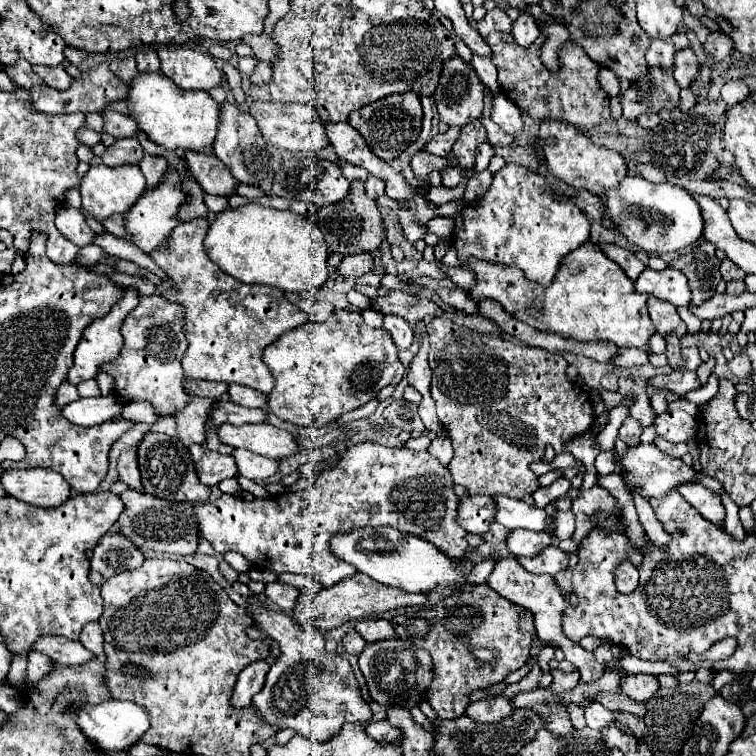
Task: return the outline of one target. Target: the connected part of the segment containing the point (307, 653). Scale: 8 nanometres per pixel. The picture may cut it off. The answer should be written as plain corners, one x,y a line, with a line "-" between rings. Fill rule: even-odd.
255,594
247,598
247,610
251,612
253,626
275,642
279,642
281,648
277,660
267,672
263,690
253,696
253,706
259,710
265,722
277,726
279,730
293,728
295,732
315,742
327,742
341,730
343,724
367,724
371,720
369,702
361,696
359,684
351,672
347,658
339,656
337,652
327,652
325,638
319,630
299,630
293,624
291,616
265,606
-
315,638
317,642
313,644
311,640

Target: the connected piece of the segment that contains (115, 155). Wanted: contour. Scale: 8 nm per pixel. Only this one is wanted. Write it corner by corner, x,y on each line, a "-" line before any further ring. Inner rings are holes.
121,138
113,146
109,146
101,158
103,158
103,164
115,168
115,166
123,166
123,164
137,164
137,162
141,162
143,156
145,156
145,152
139,146
137,138

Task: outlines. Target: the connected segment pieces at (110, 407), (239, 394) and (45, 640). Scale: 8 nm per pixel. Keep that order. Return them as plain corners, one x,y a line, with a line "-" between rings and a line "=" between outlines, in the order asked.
97,396
97,398
79,398
63,408
63,416
77,426
97,426
101,422
113,420
121,414
123,404
113,396
=
241,384
229,386
229,398
245,408
267,408
267,394
=
41,636
37,638
37,642
33,642
31,646
33,652
41,652
45,656
49,656
51,660
65,664
65,666
77,666
77,664
85,664
87,660
91,660
91,652
81,644
81,642
73,642
61,636

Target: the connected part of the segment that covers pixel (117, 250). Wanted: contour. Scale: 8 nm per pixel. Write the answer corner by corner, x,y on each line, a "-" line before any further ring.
107,232
107,234
99,234
95,242
97,242
97,246
101,246
109,256
117,256
117,258
131,260
131,262
135,262
135,264
141,264
141,266
149,268
153,274
157,274
157,276
161,276
161,278
165,280
165,272
163,272
141,248
137,248
133,242
123,240
123,238
117,238
117,236
109,234
109,232

